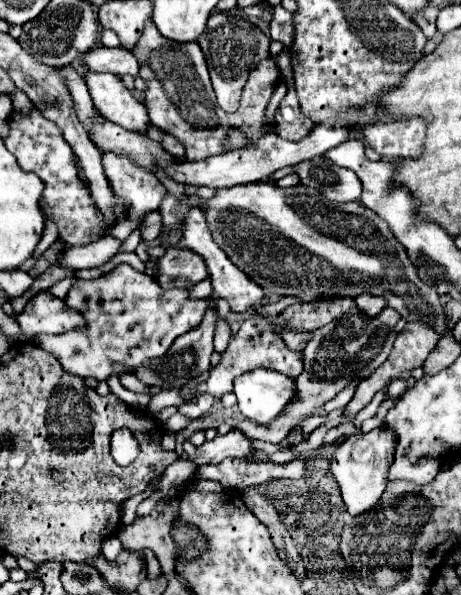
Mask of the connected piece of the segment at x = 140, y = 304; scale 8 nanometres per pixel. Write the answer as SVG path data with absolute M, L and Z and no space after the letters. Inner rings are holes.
M118 264L96 280L76 280L66 296L68 308L78 310L86 326L64 334L40 334L34 342L60 360L66 372L74 376L92 376L108 382L116 372L114 364L124 366L124 374L132 374L152 358L164 356L170 344L184 332L200 324L208 300L190 300L188 290L162 290L158 282L128 264Z

